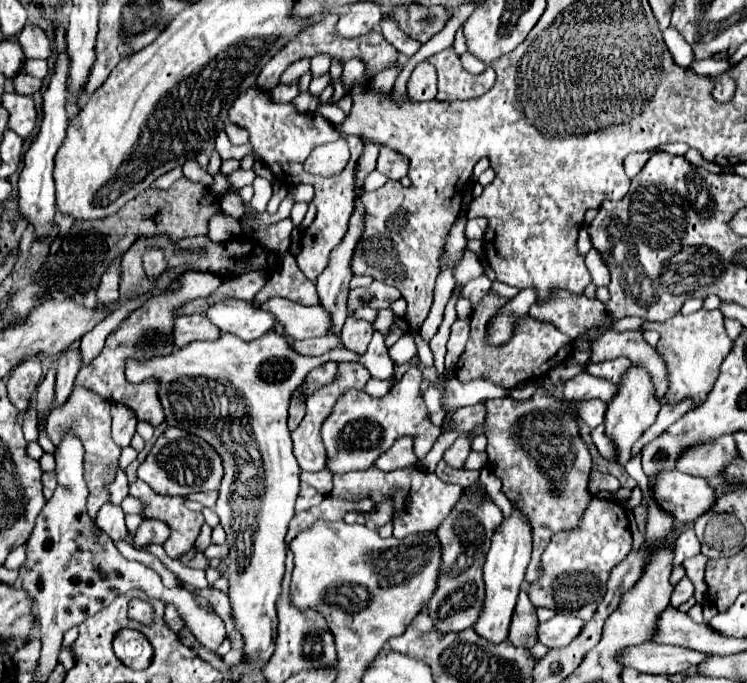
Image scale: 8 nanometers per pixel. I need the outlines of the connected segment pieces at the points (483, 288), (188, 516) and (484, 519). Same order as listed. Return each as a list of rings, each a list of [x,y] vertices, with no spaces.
[[[486,275],[471,280],[462,289],[460,298],[463,296],[468,297],[472,302],[472,309],[474,309],[481,300],[482,295],[485,295],[485,293],[491,288],[491,285],[492,281],[486,277]]]
[[[136,480],[130,486],[130,496],[136,496],[146,502],[146,518],[164,520],[170,526],[170,538],[166,540],[164,548],[172,558],[178,558],[194,546],[204,518],[200,512],[190,512],[188,508],[184,508],[184,498],[160,496],[142,480]]]
[[[486,494],[484,504],[468,504],[462,498],[456,502],[452,512],[444,518],[438,528],[438,538],[442,542],[442,566],[436,594],[428,602],[428,616],[440,632],[462,632],[464,628],[476,624],[480,608],[484,606],[484,580],[482,566],[486,552],[490,548],[490,538],[494,528],[502,522],[502,512],[494,500]]]

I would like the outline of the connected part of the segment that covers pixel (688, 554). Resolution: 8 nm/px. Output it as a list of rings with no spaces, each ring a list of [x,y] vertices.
[[[686,528],[680,538],[676,540],[676,556],[674,564],[682,564],[684,560],[700,554],[700,540],[696,540],[696,534],[692,528]]]

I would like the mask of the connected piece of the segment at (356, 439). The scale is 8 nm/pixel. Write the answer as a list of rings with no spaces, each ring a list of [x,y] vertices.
[[[410,366],[408,372],[404,372],[404,376],[394,384],[394,388],[382,398],[372,398],[370,394],[360,390],[346,392],[344,398],[336,404],[334,414],[326,420],[328,468],[332,472],[368,470],[374,460],[382,452],[386,452],[400,436],[414,438],[414,454],[422,460],[430,452],[442,430],[430,422],[420,386],[422,370],[420,366]]]

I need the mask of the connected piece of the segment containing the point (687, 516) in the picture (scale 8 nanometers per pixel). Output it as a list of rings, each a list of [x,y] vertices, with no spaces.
[[[680,470],[660,472],[652,492],[682,524],[694,524],[716,502],[716,490],[704,478],[688,476]]]

